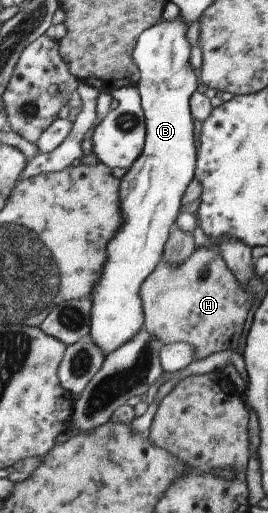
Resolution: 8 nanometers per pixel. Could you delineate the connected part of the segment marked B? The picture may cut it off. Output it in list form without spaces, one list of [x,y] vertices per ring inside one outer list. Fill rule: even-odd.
[[[181,16],[173,20],[159,20],[151,28],[145,28],[137,37],[131,60],[139,70],[139,80],[136,87],[140,98],[141,110],[144,114],[144,145],[141,154],[126,170],[119,182],[119,212],[123,216],[119,230],[111,236],[105,246],[107,260],[99,272],[97,282],[91,290],[91,310],[89,314],[88,335],[93,344],[101,350],[103,358],[127,342],[143,325],[143,306],[139,300],[139,286],[143,280],[155,270],[163,258],[165,242],[169,238],[169,230],[175,225],[175,218],[179,214],[181,204],[179,200],[184,194],[187,185],[193,180],[195,170],[195,147],[193,140],[193,123],[189,98],[195,92],[195,75],[189,63],[189,42],[185,38],[185,22]]]

